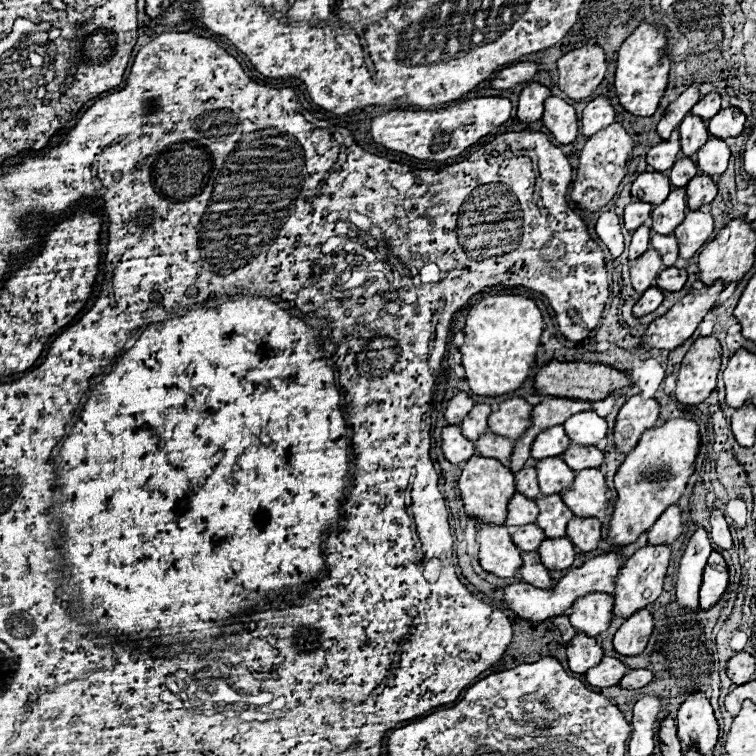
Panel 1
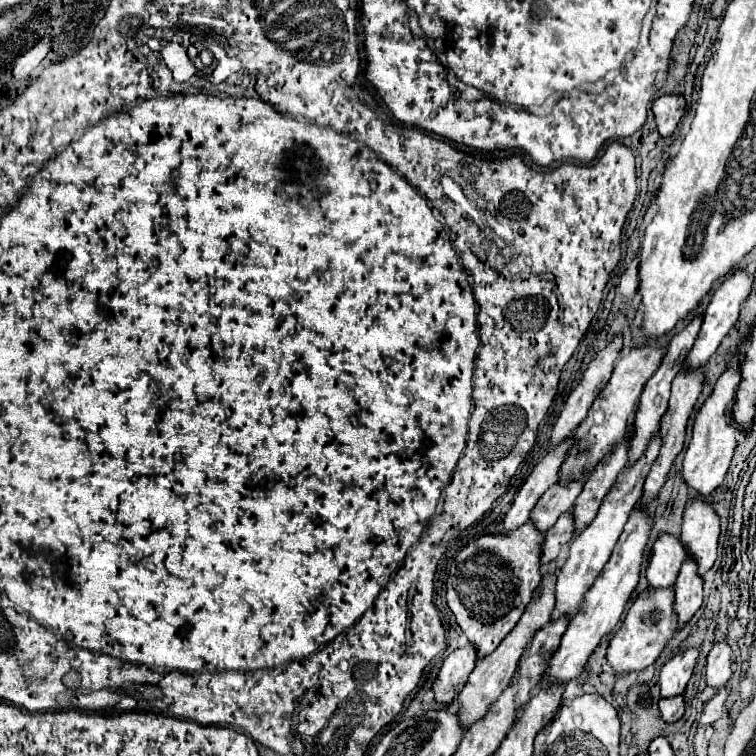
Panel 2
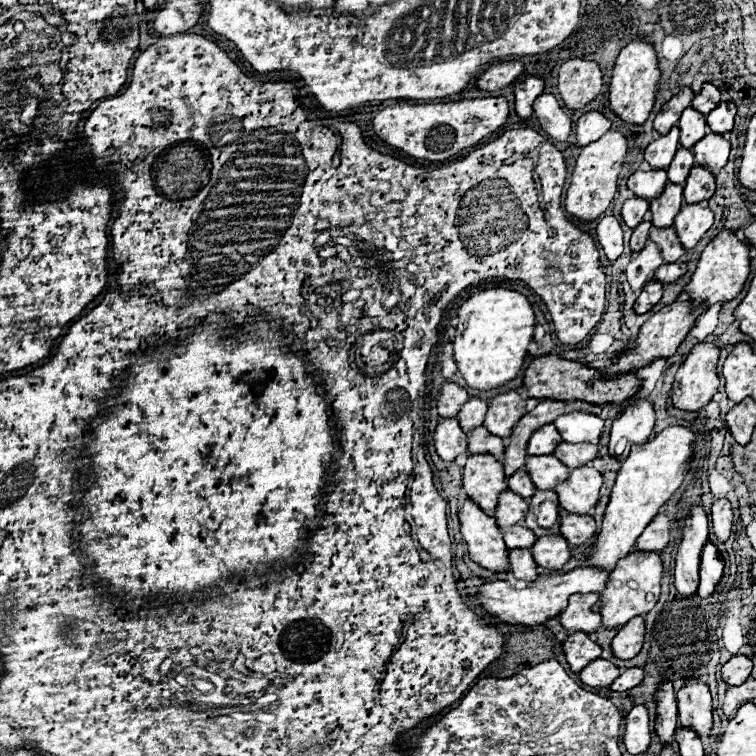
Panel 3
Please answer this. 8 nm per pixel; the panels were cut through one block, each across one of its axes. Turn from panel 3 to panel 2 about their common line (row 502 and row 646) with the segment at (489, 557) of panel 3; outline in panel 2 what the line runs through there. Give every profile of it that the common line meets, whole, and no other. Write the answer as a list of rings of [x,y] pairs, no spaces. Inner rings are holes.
[[[466,644],[464,648],[454,650],[442,664],[438,678],[434,682],[434,696],[436,702],[450,704],[458,692],[464,688],[470,672],[476,664],[476,648],[472,644]]]

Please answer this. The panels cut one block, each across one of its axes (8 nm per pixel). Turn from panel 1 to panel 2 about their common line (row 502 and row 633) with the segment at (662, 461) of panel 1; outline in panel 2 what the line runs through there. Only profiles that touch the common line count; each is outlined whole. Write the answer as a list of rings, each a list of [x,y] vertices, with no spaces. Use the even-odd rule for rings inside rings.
[[[672,588],[644,590],[632,602],[620,630],[610,640],[606,660],[616,672],[622,672],[622,674],[644,670],[650,664],[654,664],[654,660],[664,650],[666,642],[674,638],[674,634],[676,634],[676,614],[672,612]]]

